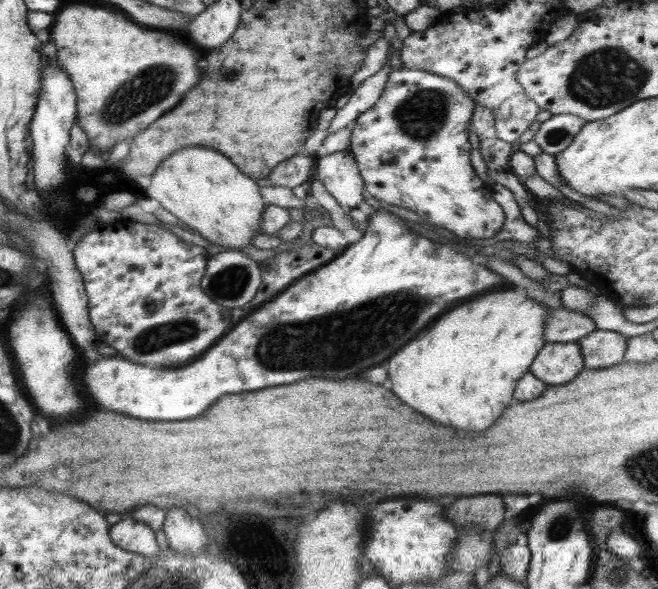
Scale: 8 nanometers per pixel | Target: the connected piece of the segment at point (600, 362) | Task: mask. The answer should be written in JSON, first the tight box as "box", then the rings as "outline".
{"box":[576,329,627,370],"outline":[[[596,329],[581,337],[576,343],[580,348],[584,368],[593,370],[617,366],[624,360],[627,339],[617,332]]]}

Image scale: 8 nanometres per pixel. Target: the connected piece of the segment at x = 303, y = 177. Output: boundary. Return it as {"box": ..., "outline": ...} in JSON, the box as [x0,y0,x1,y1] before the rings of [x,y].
{"box":[266,153,316,188],"outline":[[[295,153],[293,156],[282,160],[266,179],[272,183],[272,186],[295,188],[295,186],[311,180],[315,159],[316,156],[306,157]]]}

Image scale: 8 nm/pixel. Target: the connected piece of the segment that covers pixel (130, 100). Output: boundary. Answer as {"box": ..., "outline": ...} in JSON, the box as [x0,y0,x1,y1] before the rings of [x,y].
{"box":[51,4,199,150],"outline":[[[65,4],[53,14],[51,37],[56,48],[56,63],[73,82],[76,94],[76,123],[88,139],[89,147],[109,150],[125,138],[133,138],[139,130],[147,128],[155,118],[173,108],[189,88],[197,84],[199,54],[191,46],[171,38],[169,34],[147,30],[129,22],[123,14],[113,14],[103,8],[83,4]]]}

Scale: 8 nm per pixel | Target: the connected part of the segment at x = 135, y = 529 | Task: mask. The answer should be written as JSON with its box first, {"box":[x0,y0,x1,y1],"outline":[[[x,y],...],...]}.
{"box":[109,518,162,557],"outline":[[[125,518],[109,528],[109,538],[113,544],[128,553],[146,557],[157,557],[162,554],[160,546],[155,541],[154,530],[143,522]]]}

